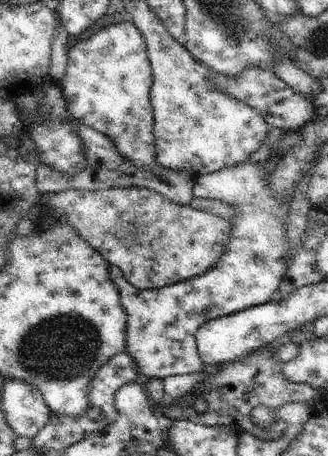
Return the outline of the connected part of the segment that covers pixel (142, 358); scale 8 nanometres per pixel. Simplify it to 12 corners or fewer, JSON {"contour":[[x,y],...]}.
{"contour":[[272,162],[199,176],[241,209],[209,270],[142,291],[111,267],[138,374],[204,370],[207,321],[267,304],[289,268]]}

